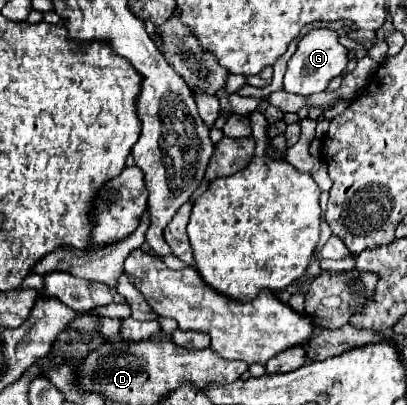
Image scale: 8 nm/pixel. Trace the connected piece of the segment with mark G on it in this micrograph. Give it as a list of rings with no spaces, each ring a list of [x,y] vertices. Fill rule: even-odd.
[[[312,30],[310,34],[306,34],[300,44],[296,54],[290,58],[286,74],[284,74],[284,90],[292,92],[292,94],[300,94],[300,96],[310,96],[316,92],[326,90],[328,82],[342,74],[344,68],[348,64],[348,50],[338,42],[338,34],[334,30]]]

